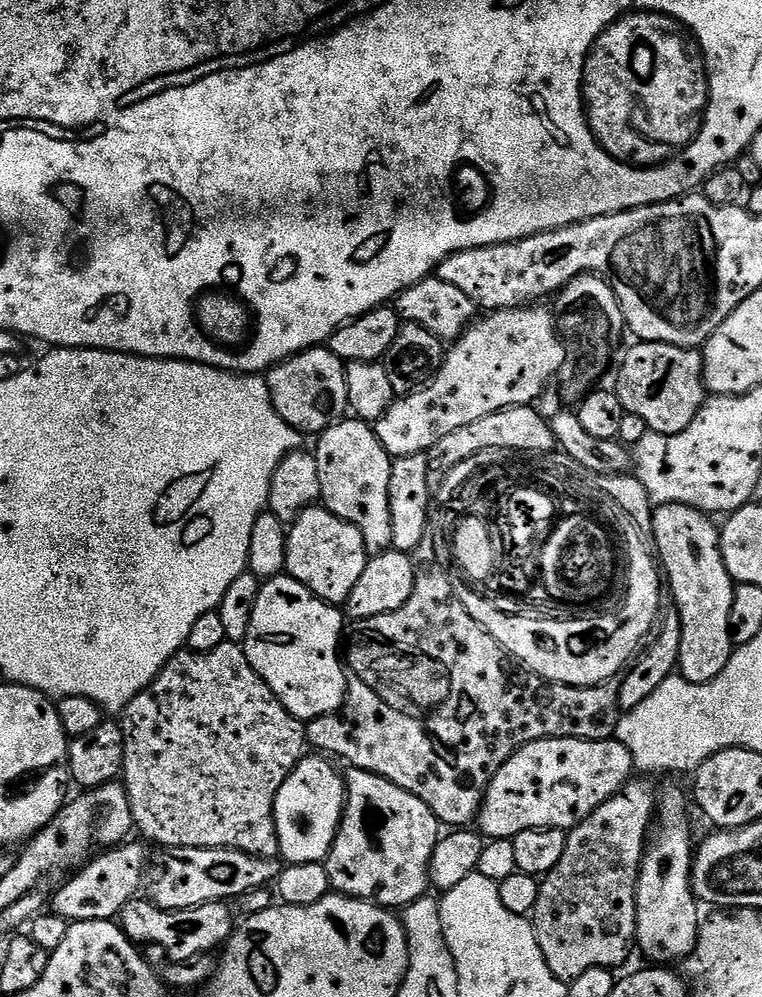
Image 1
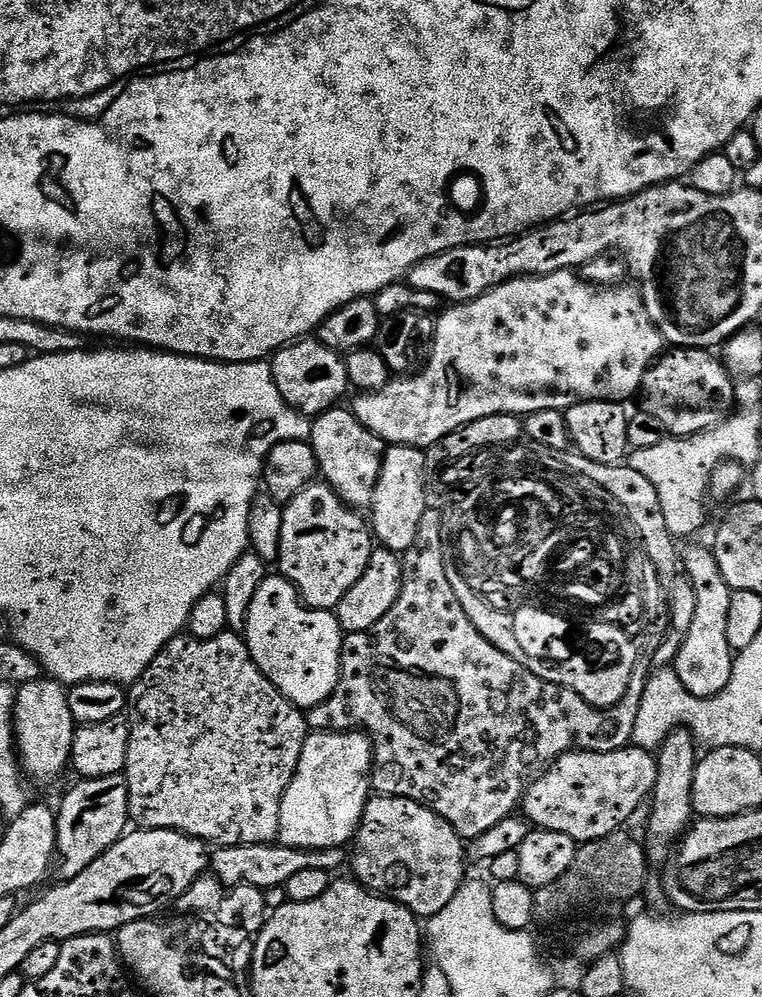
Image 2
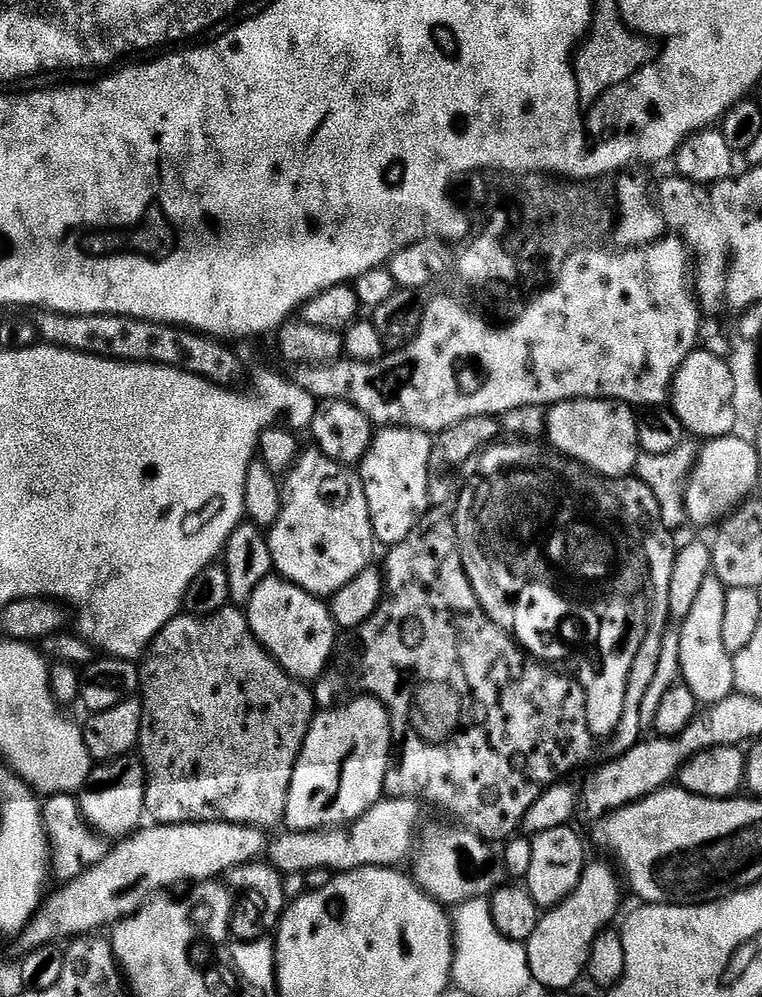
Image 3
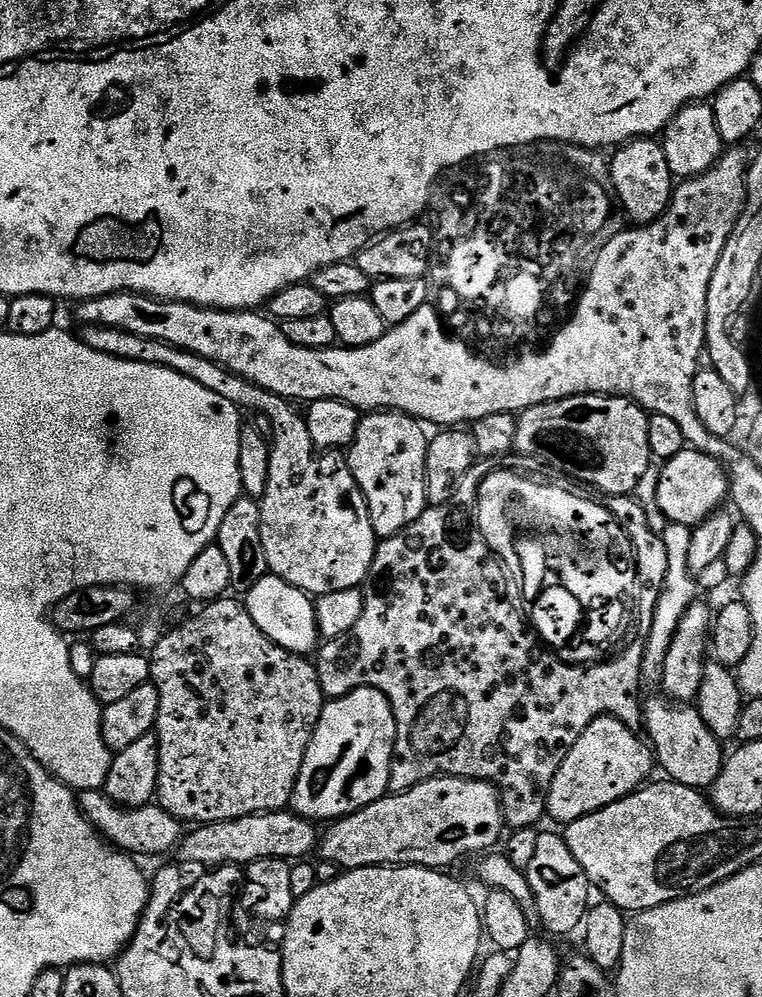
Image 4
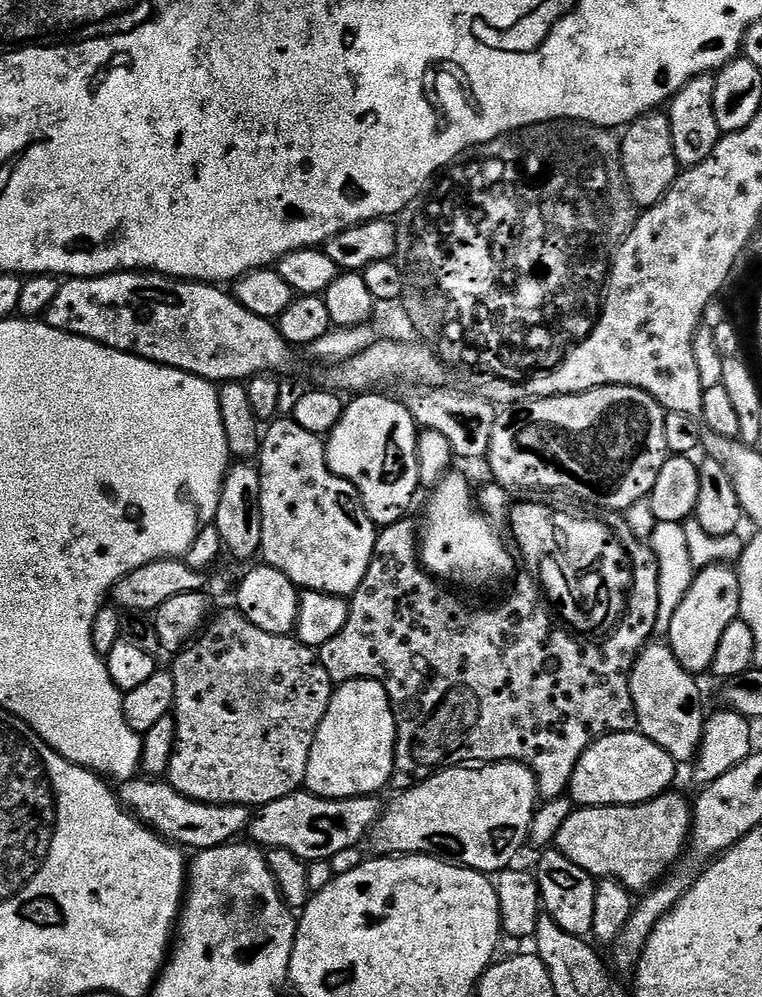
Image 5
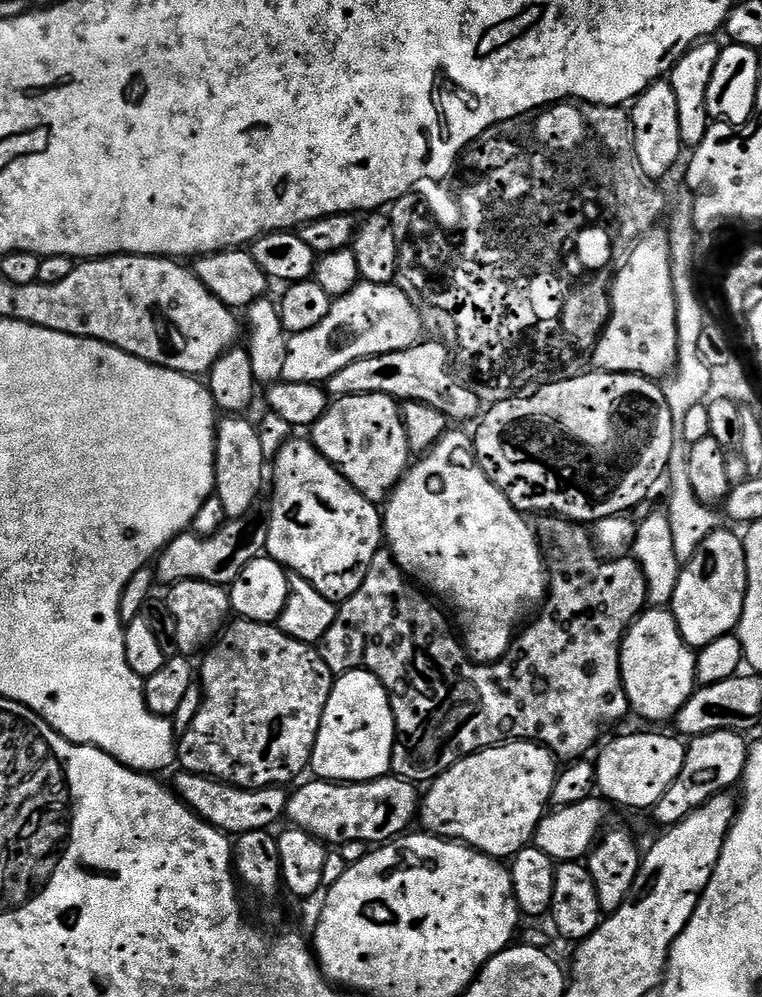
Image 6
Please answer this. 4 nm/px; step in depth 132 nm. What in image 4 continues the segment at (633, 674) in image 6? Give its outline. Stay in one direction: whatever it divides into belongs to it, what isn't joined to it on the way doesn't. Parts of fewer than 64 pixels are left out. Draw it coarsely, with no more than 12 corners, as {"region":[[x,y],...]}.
{"region":[[660,694],[643,727],[663,775],[711,789],[724,769],[720,737],[695,706]]}

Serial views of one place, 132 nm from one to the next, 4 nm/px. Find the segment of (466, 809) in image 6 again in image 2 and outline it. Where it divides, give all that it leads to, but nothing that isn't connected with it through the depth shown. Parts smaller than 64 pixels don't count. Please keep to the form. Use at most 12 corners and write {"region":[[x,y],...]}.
{"region":[[279,842],[217,847],[210,868],[225,886],[287,886],[302,870],[346,864],[344,848]]}

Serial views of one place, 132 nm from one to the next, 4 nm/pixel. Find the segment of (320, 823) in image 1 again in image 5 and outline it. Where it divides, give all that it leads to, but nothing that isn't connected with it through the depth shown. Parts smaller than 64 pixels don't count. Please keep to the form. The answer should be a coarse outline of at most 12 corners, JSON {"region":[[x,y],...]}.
{"region":[[348,680],[318,726],[303,787],[345,800],[388,788],[396,716]]}

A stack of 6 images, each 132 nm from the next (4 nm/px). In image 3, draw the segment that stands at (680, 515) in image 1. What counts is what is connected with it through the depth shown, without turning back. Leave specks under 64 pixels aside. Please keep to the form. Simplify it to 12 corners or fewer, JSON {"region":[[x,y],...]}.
{"region":[[710,574],[678,628],[679,675],[700,706],[736,686],[727,593]]}

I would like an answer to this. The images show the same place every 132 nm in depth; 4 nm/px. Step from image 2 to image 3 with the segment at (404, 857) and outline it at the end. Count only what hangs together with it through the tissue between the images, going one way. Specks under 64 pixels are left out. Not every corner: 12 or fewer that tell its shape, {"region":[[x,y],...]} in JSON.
{"region":[[440,828],[415,849],[410,872],[445,906],[506,884],[489,841]]}

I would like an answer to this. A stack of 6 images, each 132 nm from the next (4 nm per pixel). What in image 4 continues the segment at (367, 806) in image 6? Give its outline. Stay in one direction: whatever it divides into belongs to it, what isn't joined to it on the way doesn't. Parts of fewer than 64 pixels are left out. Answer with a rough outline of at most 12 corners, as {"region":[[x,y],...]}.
{"region":[[291,810],[259,812],[189,833],[192,864],[300,862],[317,825]]}

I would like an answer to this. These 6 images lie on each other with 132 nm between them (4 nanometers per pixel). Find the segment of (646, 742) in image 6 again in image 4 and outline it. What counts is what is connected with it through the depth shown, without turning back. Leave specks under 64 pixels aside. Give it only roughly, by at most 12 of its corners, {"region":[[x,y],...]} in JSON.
{"region":[[615,716],[590,722],[548,791],[567,826],[645,787],[654,752]]}

